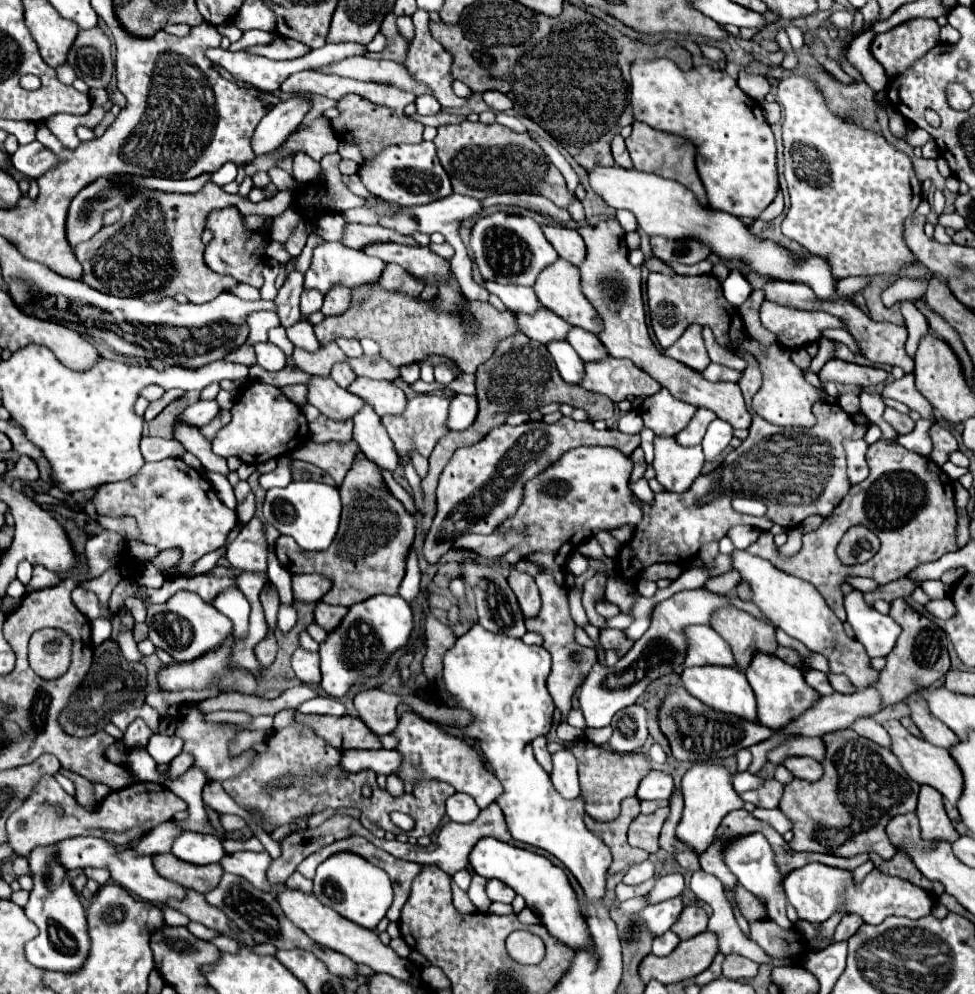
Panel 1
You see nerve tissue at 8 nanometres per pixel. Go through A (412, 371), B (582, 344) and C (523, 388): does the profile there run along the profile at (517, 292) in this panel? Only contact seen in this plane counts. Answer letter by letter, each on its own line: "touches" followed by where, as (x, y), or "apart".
A: apart
B: apart
C: apart

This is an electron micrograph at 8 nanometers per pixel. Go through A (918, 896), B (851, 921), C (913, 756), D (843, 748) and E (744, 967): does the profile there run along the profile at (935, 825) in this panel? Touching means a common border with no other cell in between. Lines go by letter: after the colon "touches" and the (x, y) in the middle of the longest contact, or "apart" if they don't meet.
A: apart
B: apart
C: touches (934, 789)
D: touches (917, 797)
E: apart

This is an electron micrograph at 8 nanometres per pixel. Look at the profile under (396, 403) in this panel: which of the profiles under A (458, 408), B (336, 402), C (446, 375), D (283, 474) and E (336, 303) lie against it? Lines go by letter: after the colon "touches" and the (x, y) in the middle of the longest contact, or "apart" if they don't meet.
A: apart
B: touches (355, 394)
C: apart
D: apart
E: apart

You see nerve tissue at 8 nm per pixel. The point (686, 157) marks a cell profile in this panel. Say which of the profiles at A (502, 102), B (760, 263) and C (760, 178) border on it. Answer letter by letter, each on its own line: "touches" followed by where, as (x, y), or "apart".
A: apart
B: touches (676, 181)
C: touches (694, 153)

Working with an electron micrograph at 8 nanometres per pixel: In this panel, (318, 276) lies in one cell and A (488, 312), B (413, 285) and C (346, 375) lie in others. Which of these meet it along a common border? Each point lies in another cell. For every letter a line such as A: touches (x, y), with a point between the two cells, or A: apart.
A: touches (363, 283)
B: touches (382, 271)
C: apart

